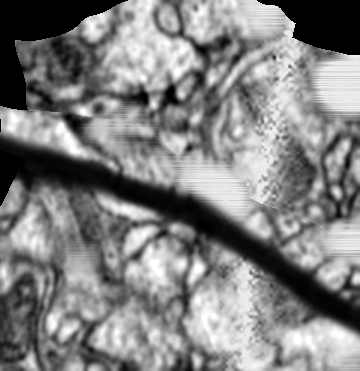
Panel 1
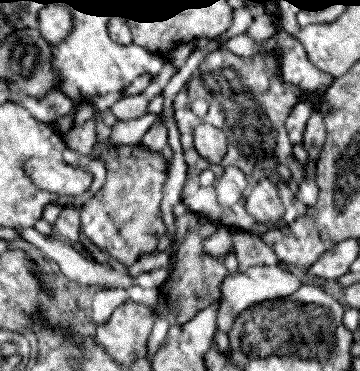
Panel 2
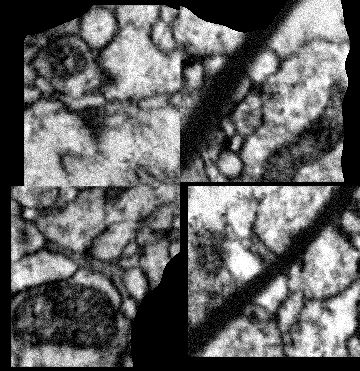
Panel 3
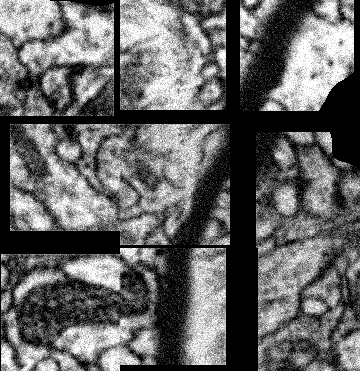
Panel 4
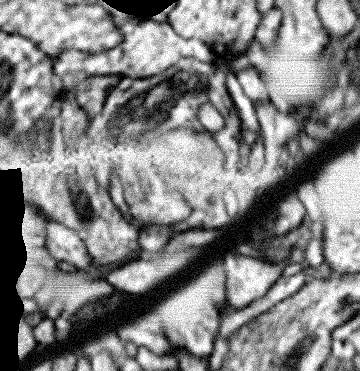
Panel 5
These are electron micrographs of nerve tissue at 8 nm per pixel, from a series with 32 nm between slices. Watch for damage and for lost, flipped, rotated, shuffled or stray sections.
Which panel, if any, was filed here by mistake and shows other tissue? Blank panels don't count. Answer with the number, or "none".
none

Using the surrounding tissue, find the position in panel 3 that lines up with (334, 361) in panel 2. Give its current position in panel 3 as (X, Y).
(112, 348)

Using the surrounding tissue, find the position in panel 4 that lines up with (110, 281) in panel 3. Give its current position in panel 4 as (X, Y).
(25, 277)

